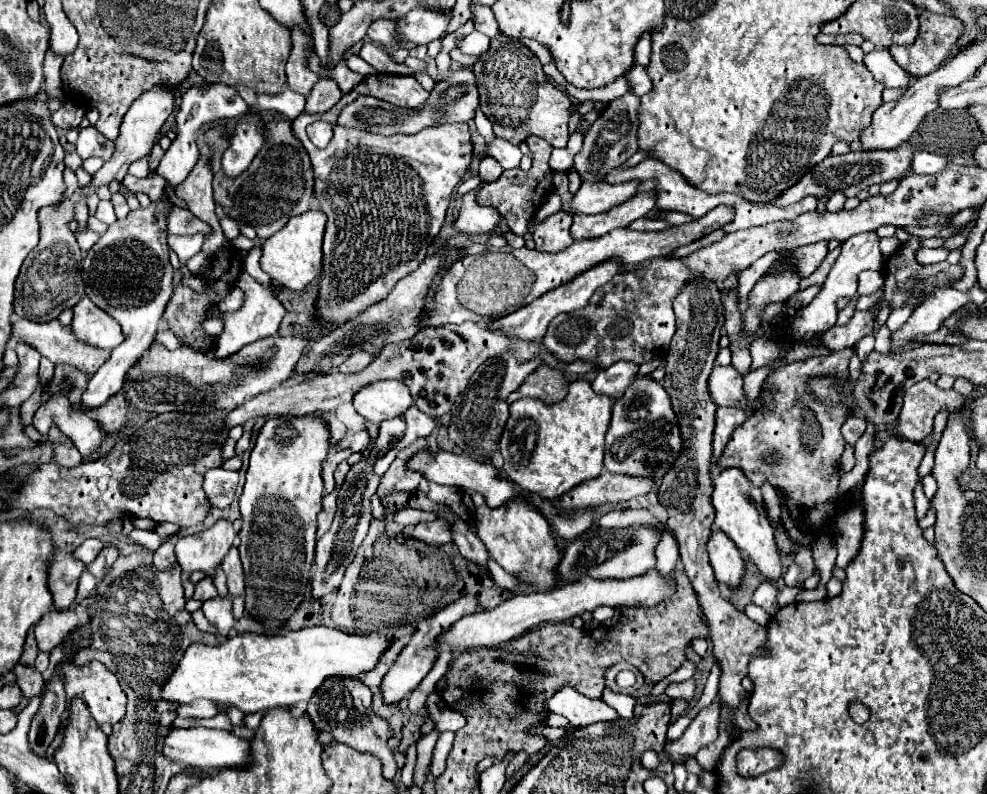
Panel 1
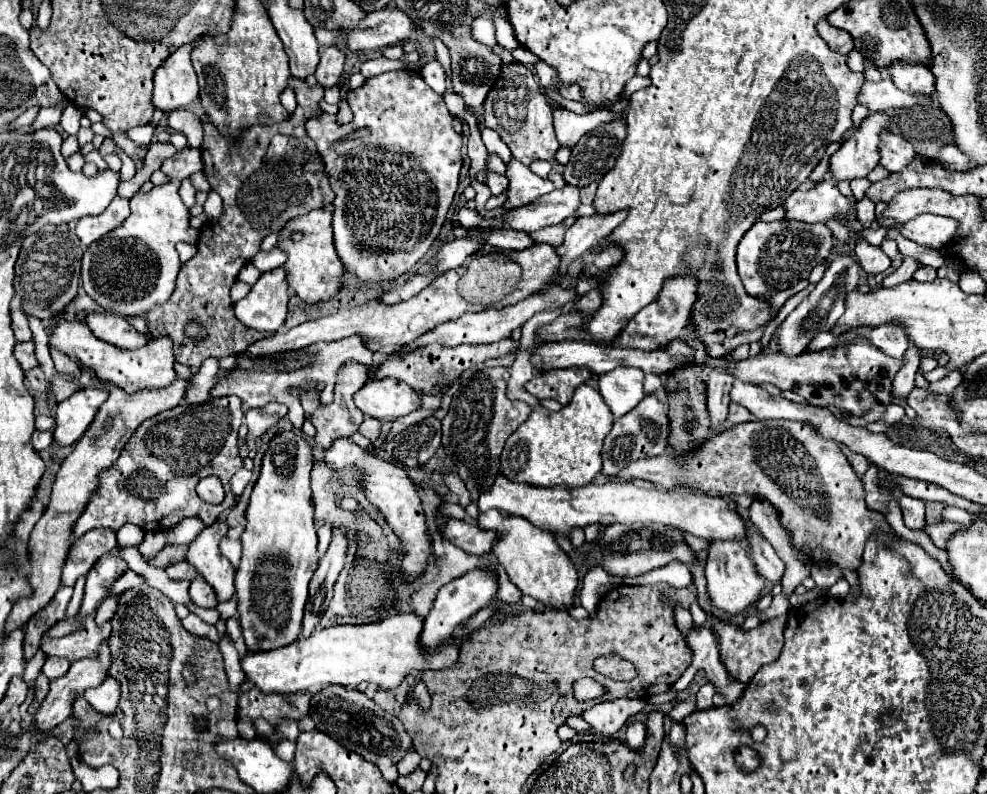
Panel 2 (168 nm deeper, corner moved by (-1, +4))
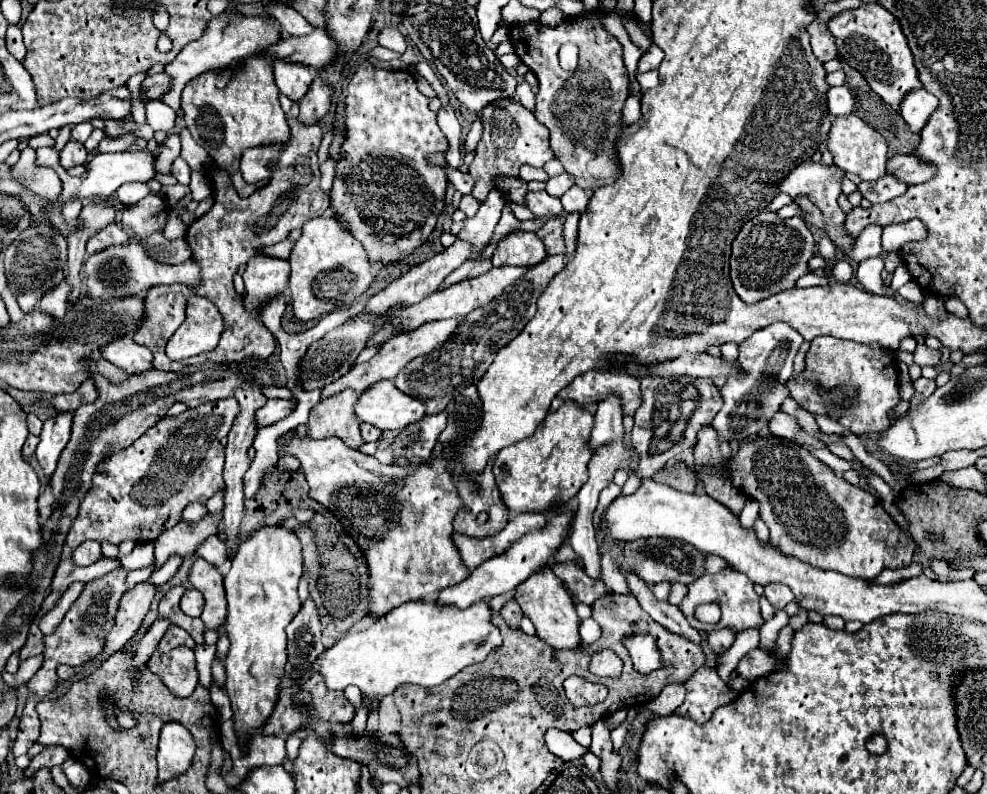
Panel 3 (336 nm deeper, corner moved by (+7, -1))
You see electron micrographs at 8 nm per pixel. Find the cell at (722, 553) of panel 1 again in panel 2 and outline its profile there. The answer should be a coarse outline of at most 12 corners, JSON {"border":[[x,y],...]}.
{"border":[[739,541],[709,545],[711,603],[739,613],[761,597],[763,577]]}

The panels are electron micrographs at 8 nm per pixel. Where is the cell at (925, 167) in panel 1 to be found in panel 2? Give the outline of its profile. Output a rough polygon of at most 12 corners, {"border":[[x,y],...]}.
{"border":[[895,133],[881,137],[881,165],[901,171],[917,157]]}

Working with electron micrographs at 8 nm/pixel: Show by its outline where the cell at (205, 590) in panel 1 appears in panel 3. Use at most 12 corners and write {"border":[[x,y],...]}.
{"border":[[187,588],[181,610],[187,616],[201,616],[203,596]]}

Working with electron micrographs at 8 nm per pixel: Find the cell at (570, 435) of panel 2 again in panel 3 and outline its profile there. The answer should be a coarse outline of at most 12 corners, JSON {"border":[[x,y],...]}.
{"border":[[567,400],[493,462],[511,514],[587,480],[593,416]]}

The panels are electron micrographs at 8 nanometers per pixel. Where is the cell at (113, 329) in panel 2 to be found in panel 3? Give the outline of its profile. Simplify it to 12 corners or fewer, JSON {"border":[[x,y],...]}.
{"border":[[131,336],[113,340],[101,356],[127,374],[153,370],[149,348]]}

